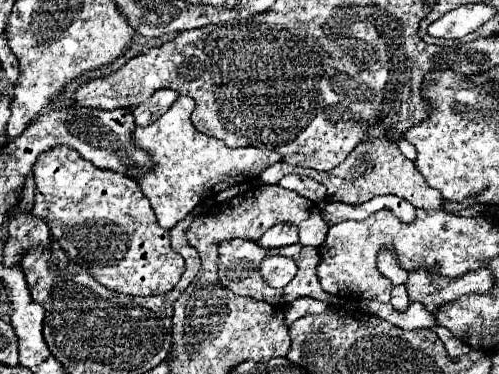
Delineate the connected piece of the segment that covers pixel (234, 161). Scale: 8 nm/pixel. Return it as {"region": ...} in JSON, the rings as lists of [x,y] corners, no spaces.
{"region":[[[181,96],[155,124],[137,126],[133,132],[135,144],[149,150],[155,162],[155,168],[137,180],[157,214],[159,226],[165,230],[171,230],[173,224],[181,222],[191,208],[197,208],[205,198],[211,198],[229,186],[257,178],[265,168],[281,160],[275,150],[227,148],[225,142],[199,134],[189,120],[193,106],[191,98]]]}

